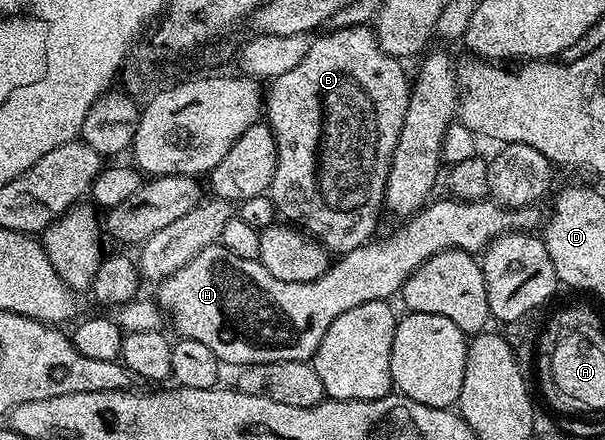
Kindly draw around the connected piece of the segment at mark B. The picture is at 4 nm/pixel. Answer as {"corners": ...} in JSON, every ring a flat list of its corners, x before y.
{"corners":[[369,25,348,27,343,30,331,30,322,32,315,37,314,43,304,58,288,72,273,79,269,83,264,94,264,121,270,127,276,140,278,149,278,163,276,164,276,176,272,176,272,184,268,191,268,197,274,201,275,211,282,214,287,223,301,228,311,238,322,243,331,255,341,256,352,252,356,248,365,246,367,242,375,237,374,229,378,226,378,217,384,214,384,203,386,201,386,181,392,164,394,149,400,136,400,128,404,124,404,116,408,112,408,100,410,99,411,79,406,78,406,70,399,59,388,56,384,48,380,48,377,33]]}

